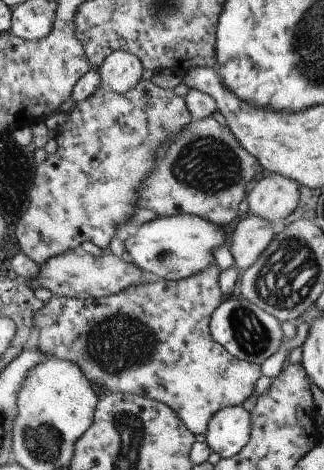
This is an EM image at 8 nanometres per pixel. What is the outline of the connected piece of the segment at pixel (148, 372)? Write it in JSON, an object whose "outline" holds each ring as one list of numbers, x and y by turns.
{"outline":[[213,264,205,271,201,271,197,275,191,275,187,279,166,281,161,278,148,278,147,282,142,282,140,285,129,287,119,294,108,297,99,297,96,299,52,297,40,311,34,314,34,326,38,326,40,330,38,348,49,357,57,357,58,359,65,359,66,361,77,363,84,371,84,375,88,377,88,380,95,385,103,387,107,393,129,393,149,397,153,400,168,404,180,416,180,419,194,435,204,435,208,431,209,424,211,424,211,420,214,418,216,412,225,407,242,405,243,402,251,396,255,382,257,382,257,379,262,375,260,365,239,360,236,356,233,356,224,345,212,339,211,316,215,314,215,311,219,308,221,302,223,302,222,290,219,288,218,283,220,272,221,270]]}

